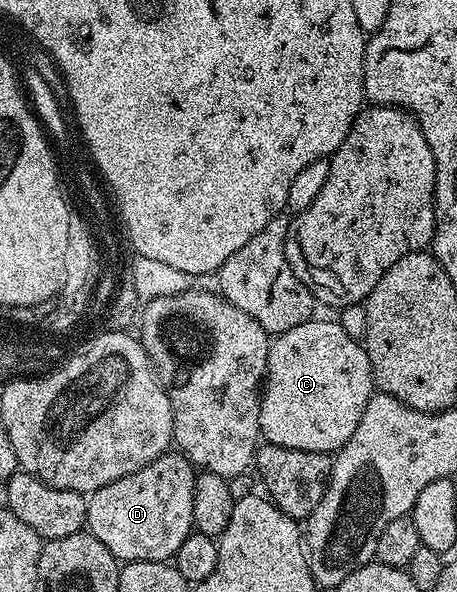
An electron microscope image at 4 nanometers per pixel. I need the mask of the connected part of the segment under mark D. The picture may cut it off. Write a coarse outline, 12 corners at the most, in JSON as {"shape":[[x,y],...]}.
{"shape":[[167,453],[89,496],[119,561],[173,560],[192,533],[195,468]]}

